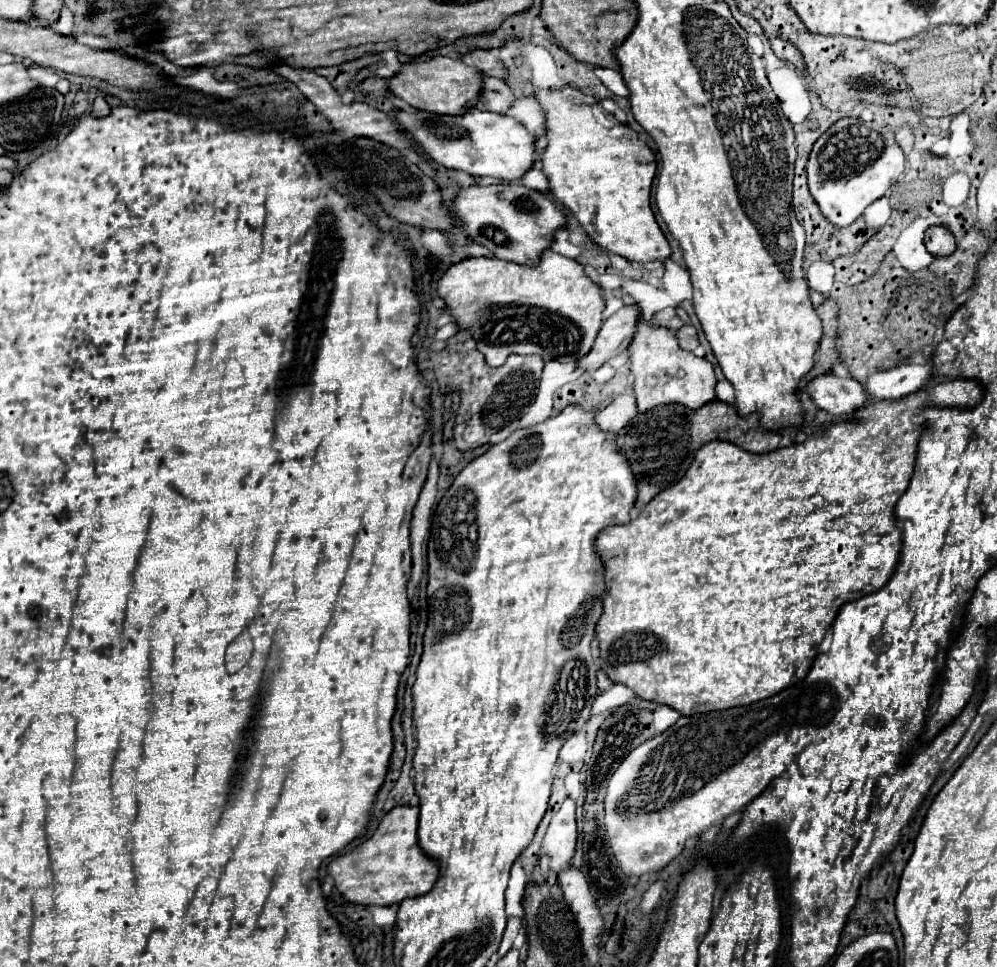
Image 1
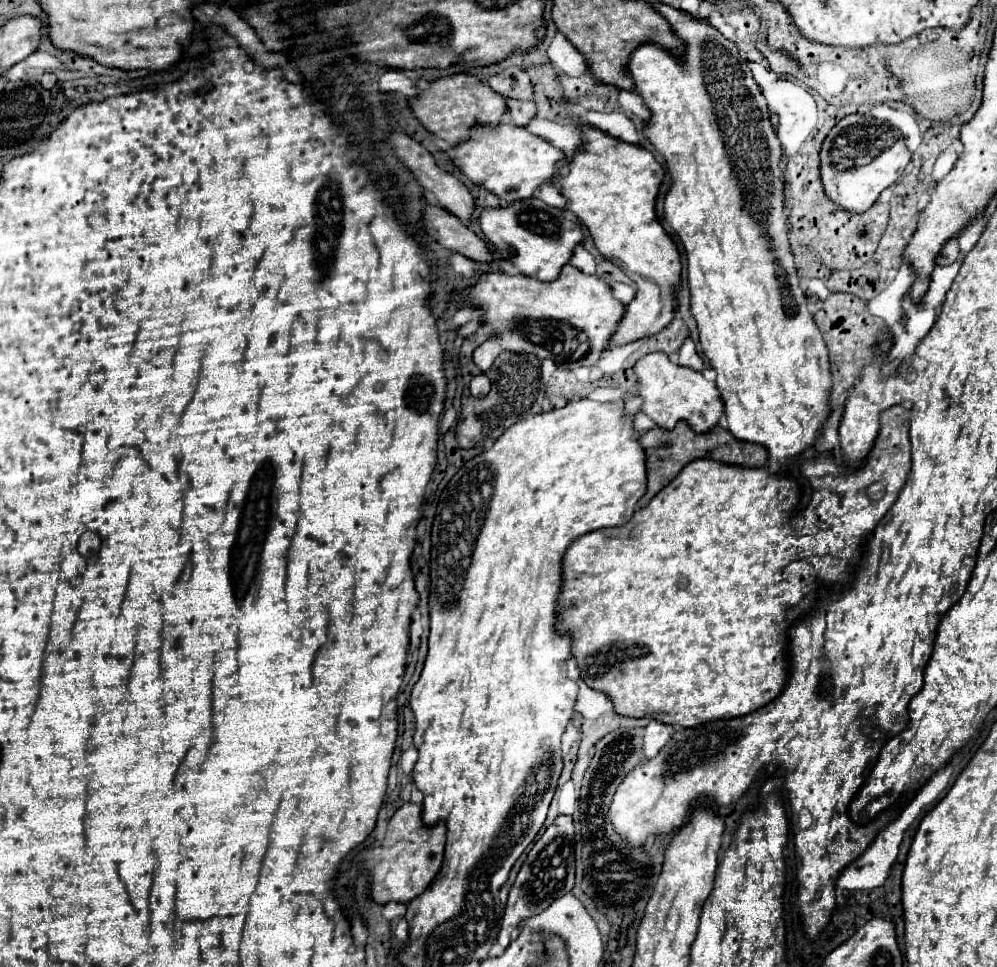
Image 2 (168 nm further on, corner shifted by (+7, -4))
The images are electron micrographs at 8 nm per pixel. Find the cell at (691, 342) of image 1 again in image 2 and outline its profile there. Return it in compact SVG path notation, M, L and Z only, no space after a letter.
M688 338L688 340L682 344L682 348L680 348L680 352L678 352L678 364L680 364L680 366L688 366L688 368L694 368L694 370L702 370L702 368L704 368L704 360L698 356L692 338Z

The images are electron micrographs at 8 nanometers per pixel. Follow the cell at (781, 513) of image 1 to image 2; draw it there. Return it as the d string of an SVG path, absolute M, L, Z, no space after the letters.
M892 406L880 414L880 436L860 470L848 468L844 464L836 466L832 456L820 454L818 460L802 462L802 476L808 482L812 494L810 502L796 512L800 504L800 484L792 476L772 476L766 468L742 468L726 466L714 460L694 460L690 462L666 488L662 488L646 508L634 512L622 528L600 528L596 532L584 534L570 544L562 558L562 590L558 596L558 626L560 634L572 638L572 656L576 658L580 678L594 690L604 692L614 702L614 712L630 718L654 718L664 724L694 728L714 720L726 720L750 714L770 700L774 700L788 678L788 660L786 660L786 642L788 628L810 608L816 606L818 588L824 584L832 590L842 590L854 574L854 566L862 558L864 540L872 534L874 526L888 508L894 504L898 492L902 490L908 472L910 472L910 440L908 440L908 414L900 414L900 406Z

